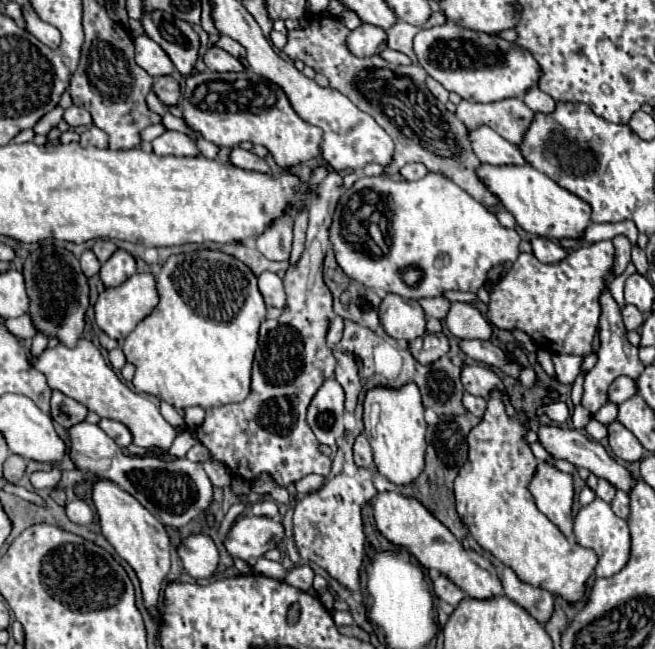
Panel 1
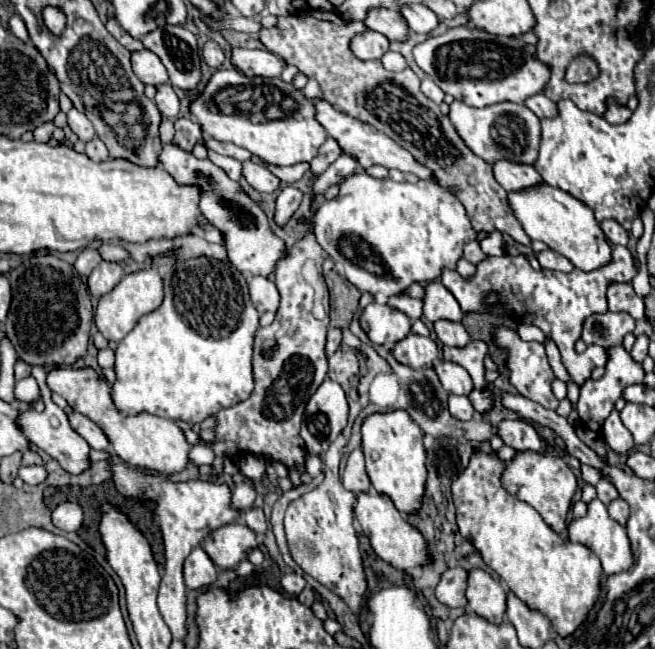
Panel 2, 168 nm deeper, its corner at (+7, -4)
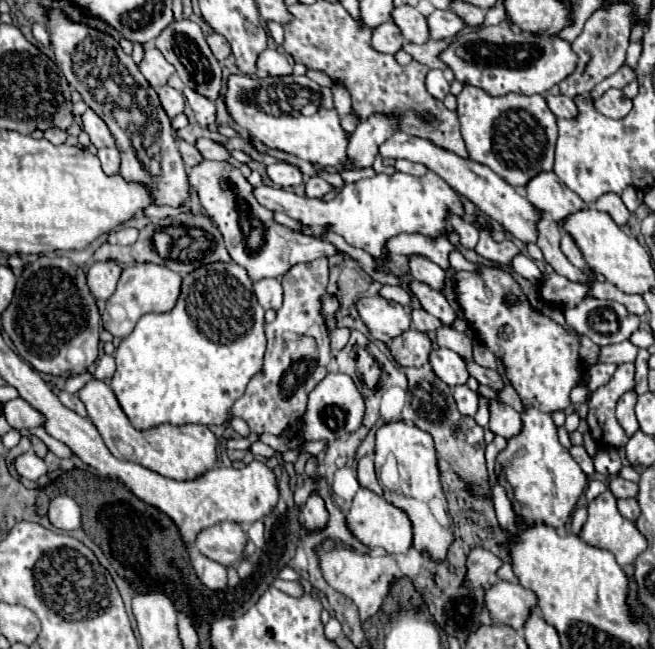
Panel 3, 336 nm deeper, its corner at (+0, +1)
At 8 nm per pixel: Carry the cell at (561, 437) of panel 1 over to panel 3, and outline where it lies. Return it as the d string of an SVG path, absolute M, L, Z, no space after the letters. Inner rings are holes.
M489 400L489 428L493 434L503 438L511 438L521 432L521 416L511 406L503 402Z

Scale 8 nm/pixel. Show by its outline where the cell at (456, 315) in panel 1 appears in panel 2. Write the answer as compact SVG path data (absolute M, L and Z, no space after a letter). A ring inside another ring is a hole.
M440 281L426 285L426 297L424 297L424 319L426 321L436 323L444 319L444 321L460 323L462 317L464 313L460 305L456 303L454 295Z

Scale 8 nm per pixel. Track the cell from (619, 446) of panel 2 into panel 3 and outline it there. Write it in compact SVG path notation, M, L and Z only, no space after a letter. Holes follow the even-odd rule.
M633 390L623 394L617 402L617 420L627 432L627 436L633 436L639 430L639 422L635 418L635 402L637 402L637 394Z

